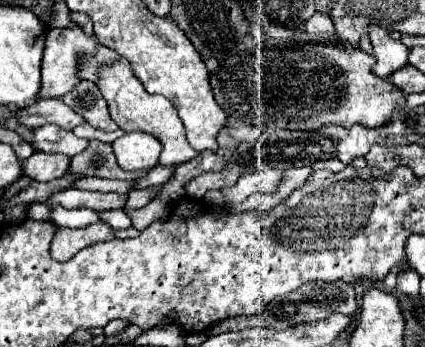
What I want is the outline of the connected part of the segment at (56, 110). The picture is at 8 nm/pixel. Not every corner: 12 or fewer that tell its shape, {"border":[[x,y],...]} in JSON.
{"border":[[59,97],[41,99],[17,113],[23,125],[61,129],[85,123]]}

